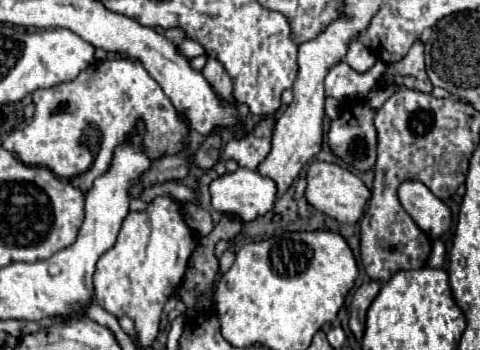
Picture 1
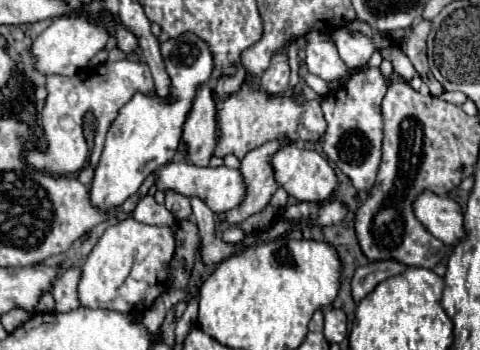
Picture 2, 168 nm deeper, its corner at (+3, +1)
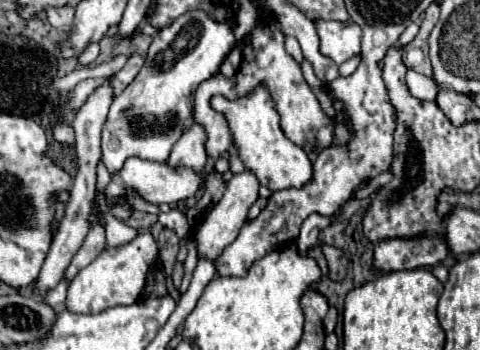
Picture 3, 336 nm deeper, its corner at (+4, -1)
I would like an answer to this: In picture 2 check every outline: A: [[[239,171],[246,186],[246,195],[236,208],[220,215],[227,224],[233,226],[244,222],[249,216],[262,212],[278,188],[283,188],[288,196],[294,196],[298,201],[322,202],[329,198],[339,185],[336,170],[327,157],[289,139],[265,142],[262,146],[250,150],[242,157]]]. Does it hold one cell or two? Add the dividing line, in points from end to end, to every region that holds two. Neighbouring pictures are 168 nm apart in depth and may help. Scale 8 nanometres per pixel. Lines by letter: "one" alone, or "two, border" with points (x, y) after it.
A: two, border (288, 139), (269, 158), (270, 166), (273, 170), (273, 178), (279, 187)

